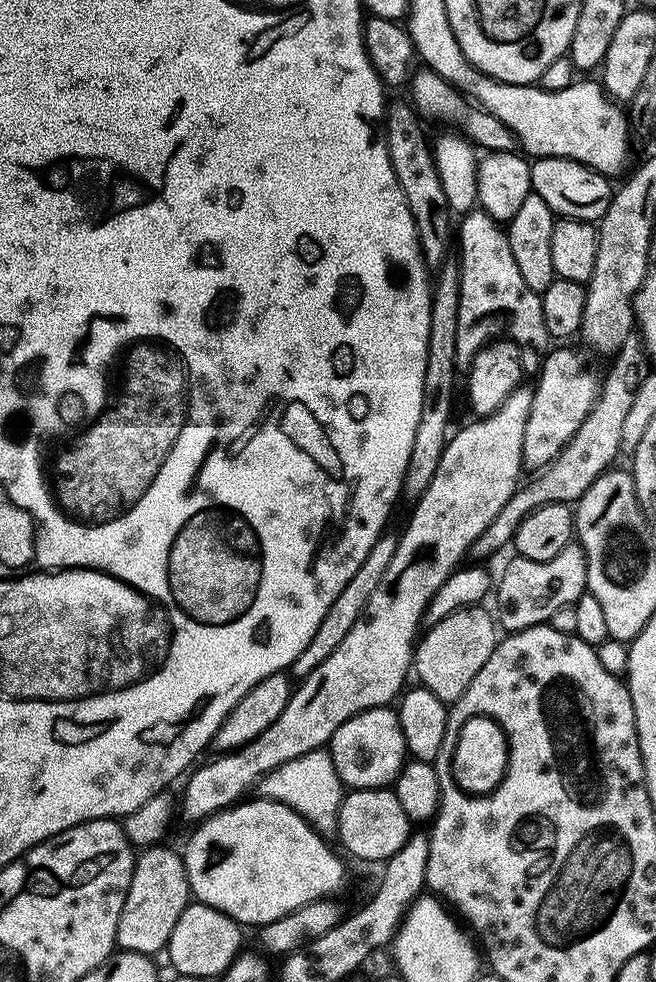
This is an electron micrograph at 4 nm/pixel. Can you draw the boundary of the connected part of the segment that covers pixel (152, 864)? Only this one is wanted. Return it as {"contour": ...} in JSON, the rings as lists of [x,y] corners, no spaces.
{"contour":[[[164,847],[146,848],[139,853],[134,878],[130,882],[130,894],[126,898],[126,906],[122,906],[122,922],[118,922],[116,942],[119,951],[159,957],[159,952],[171,942],[172,935],[175,932],[177,935],[185,912],[193,903],[183,855]]]}

